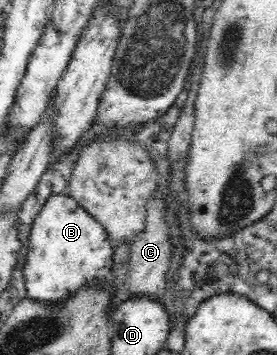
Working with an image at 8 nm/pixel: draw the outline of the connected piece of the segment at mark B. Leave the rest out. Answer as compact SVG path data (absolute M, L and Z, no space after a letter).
M52 192L43 203L41 212L32 223L29 236L29 248L23 266L27 294L31 299L43 303L61 301L71 293L79 292L79 288L86 286L101 286L112 279L114 244L107 235L107 229L101 225L83 205L65 193Z

